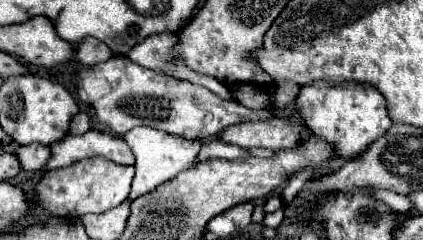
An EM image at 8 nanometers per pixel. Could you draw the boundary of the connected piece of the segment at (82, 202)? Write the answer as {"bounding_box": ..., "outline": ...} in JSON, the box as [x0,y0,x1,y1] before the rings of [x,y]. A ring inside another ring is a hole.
{"bounding_box":[37,158,133,218],"outline":[[[89,158],[75,162],[67,168],[57,168],[45,172],[43,180],[37,184],[37,202],[51,214],[69,218],[83,216],[89,212],[105,212],[127,200],[133,180],[133,166],[115,164],[105,158]]]}

